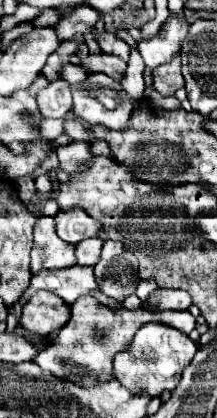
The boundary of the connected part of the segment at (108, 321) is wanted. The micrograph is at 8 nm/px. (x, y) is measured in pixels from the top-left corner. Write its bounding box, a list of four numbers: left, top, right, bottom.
[33,295,195,387]

